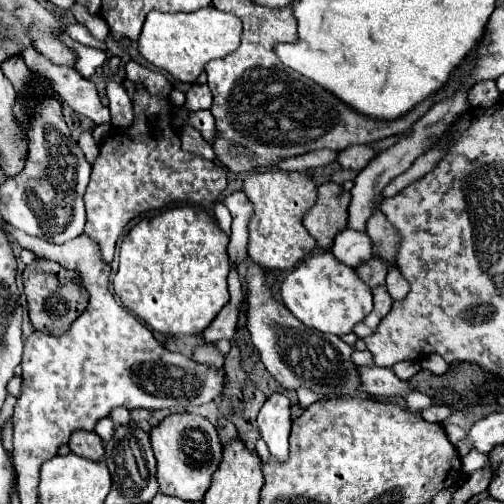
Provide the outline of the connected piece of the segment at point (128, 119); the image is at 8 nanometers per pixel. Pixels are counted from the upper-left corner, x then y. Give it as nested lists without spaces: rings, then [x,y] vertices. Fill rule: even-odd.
[[[109,82],[107,98],[109,98],[109,108],[111,108],[111,124],[115,128],[127,128],[133,122],[133,104],[123,84]]]

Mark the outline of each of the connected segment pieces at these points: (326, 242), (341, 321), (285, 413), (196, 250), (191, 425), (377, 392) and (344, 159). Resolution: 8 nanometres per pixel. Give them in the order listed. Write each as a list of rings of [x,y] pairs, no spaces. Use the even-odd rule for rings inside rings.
[[[327,182],[317,188],[317,204],[305,214],[305,228],[317,240],[319,248],[331,248],[333,238],[347,228],[347,206],[351,194],[339,184]]]
[[[331,252],[305,258],[281,282],[281,298],[285,306],[309,328],[343,336],[353,330],[373,309],[371,288],[355,274],[353,268],[343,266]]]
[[[271,394],[263,404],[259,418],[259,430],[269,446],[269,452],[279,460],[289,456],[289,434],[291,434],[291,404],[283,394]]]
[[[179,206],[157,216],[137,222],[119,246],[119,270],[113,278],[115,294],[123,306],[143,318],[153,330],[161,334],[199,334],[229,302],[227,292],[227,258],[229,236],[217,226],[209,212],[199,206]]]
[[[183,412],[163,418],[149,436],[157,458],[159,492],[181,500],[201,500],[211,484],[211,474],[221,462],[221,442],[215,426],[199,414]]]
[[[357,366],[361,386],[359,390],[375,396],[375,398],[391,398],[401,396],[407,390],[411,390],[411,384],[405,380],[399,380],[391,368],[379,368],[379,366]]]
[[[359,144],[359,146],[349,146],[339,154],[339,164],[347,170],[361,170],[361,166],[367,166],[371,158],[375,158],[377,152],[369,144]]]

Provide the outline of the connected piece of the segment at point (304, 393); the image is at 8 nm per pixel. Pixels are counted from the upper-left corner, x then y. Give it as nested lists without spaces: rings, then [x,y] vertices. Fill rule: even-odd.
[[[297,390],[297,396],[299,396],[299,404],[301,404],[303,408],[311,406],[311,404],[317,402],[317,400],[323,400],[323,396],[321,396],[321,394],[315,394],[313,390]]]

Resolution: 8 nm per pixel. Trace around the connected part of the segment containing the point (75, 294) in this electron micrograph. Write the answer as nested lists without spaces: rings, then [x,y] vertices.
[[[45,258],[35,260],[31,266],[23,270],[23,286],[33,328],[51,336],[63,336],[69,330],[71,322],[75,322],[81,316],[81,312],[87,308],[89,302],[87,290],[79,282],[79,274],[75,274],[73,270],[69,272],[57,262]]]

